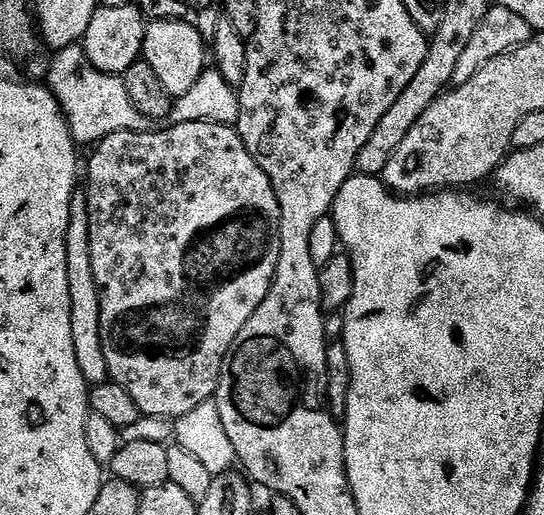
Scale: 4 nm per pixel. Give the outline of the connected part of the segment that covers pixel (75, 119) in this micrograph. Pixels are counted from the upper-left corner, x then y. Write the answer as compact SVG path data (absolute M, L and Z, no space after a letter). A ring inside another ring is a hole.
M80 43L56 49L47 87L59 102L65 121L69 123L71 138L78 146L84 144L96 146L111 134L120 132L151 134L160 132L163 127L162 121L147 118L147 114L139 114L139 110L135 110L131 97L127 95L127 86L122 77L112 76L91 66Z

